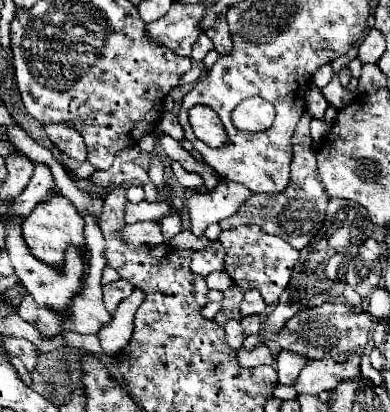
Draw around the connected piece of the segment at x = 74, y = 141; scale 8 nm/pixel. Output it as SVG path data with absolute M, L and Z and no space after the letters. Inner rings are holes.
M50 123L44 127L48 133L48 139L68 157L76 159L76 161L84 161L86 159L86 145L82 135L78 135L78 131L70 125L70 123Z

